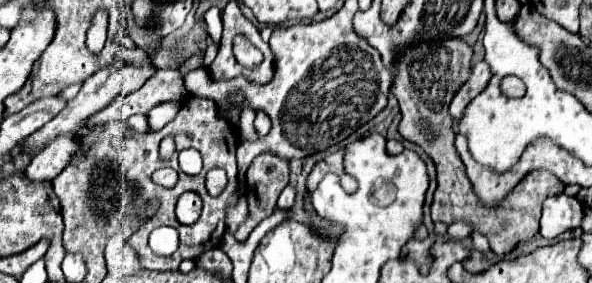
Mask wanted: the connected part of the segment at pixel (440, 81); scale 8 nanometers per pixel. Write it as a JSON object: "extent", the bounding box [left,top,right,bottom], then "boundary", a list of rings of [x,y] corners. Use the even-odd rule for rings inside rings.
{"extent":[392,38,564,256],"boundary":[[[448,38],[442,42],[408,48],[400,58],[392,84],[392,92],[398,98],[402,110],[402,120],[398,130],[404,140],[412,140],[418,146],[422,146],[422,150],[436,164],[438,188],[432,204],[432,220],[440,220],[444,224],[462,220],[470,224],[474,232],[480,232],[490,240],[492,252],[504,256],[512,252],[518,242],[530,240],[536,232],[540,232],[538,226],[540,226],[542,204],[548,196],[562,194],[564,184],[560,184],[560,180],[556,180],[556,176],[552,176],[550,172],[536,170],[530,172],[514,188],[514,192],[500,204],[500,208],[484,208],[484,204],[480,204],[480,200],[474,196],[472,184],[464,172],[464,164],[454,148],[456,134],[452,130],[452,118],[448,112],[448,104],[452,96],[470,76],[470,58],[472,58],[472,48],[460,38]]]}

